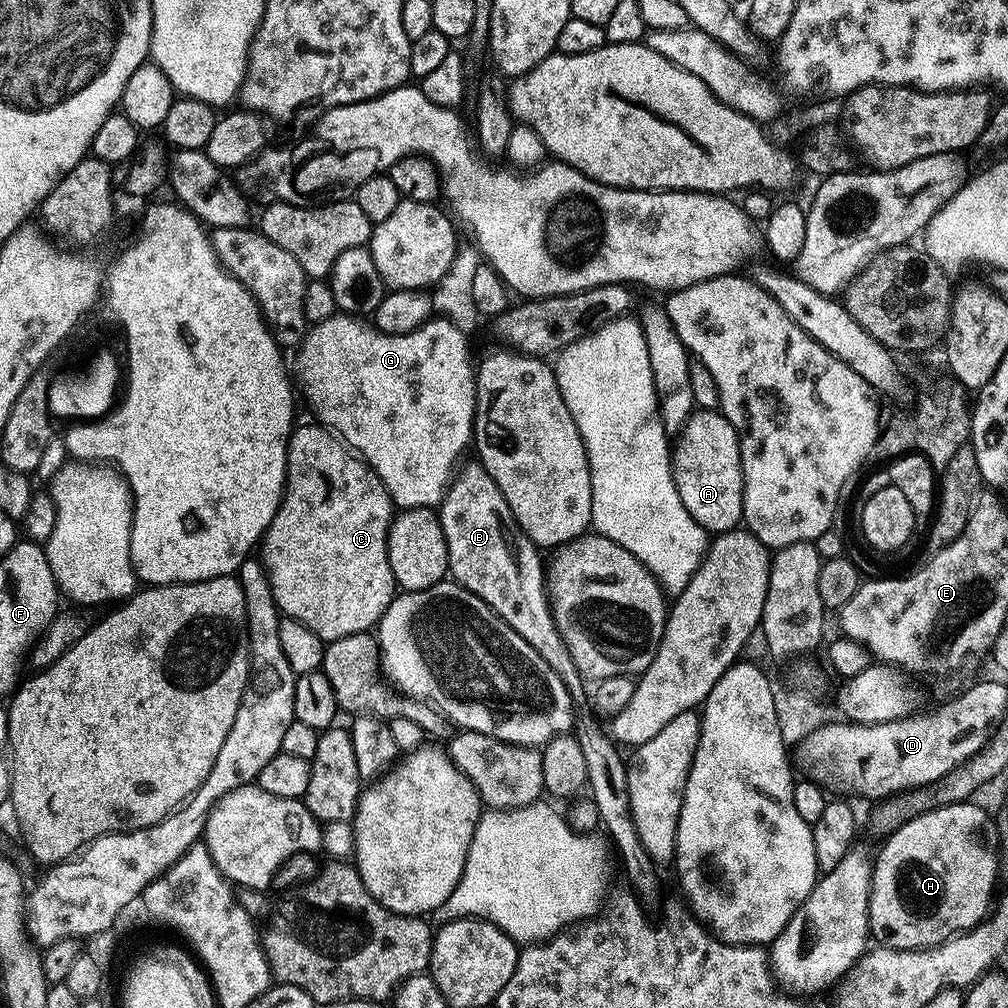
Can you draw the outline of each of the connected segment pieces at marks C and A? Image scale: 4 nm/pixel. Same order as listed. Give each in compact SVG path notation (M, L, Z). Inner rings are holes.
M311 423L304 424L301 428L299 425L293 431L292 437L288 439L288 469L284 479L284 496L280 499L280 505L270 526L264 531L262 563L268 571L274 602L280 607L281 613L289 620L301 620L306 626L310 626L310 630L314 630L314 634L318 634L320 640L327 642L375 629L379 625L380 619L383 618L384 611L390 607L398 595L396 577L390 570L390 558L388 557L388 531L394 519L394 505L392 495L386 490L384 483L373 474L371 468L356 455L353 449L349 448L335 432L319 423Z
M696 410L679 435L680 446L672 457L672 477L682 506L709 534L731 532L744 514L744 475L740 439L734 426L716 410Z

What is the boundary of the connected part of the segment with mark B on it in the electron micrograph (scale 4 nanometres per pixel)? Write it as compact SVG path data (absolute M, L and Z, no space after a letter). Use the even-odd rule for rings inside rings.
M472 462L459 471L439 507L438 515L447 540L449 573L453 581L491 606L513 632L558 674L573 701L580 701L586 681L554 624L545 592L541 553L515 521L509 521L508 528L504 526L500 516L511 517L512 511L497 484L479 463Z

